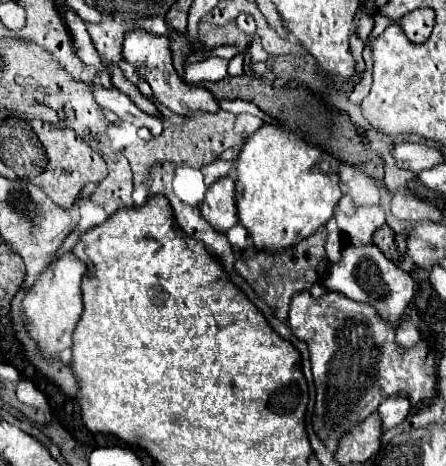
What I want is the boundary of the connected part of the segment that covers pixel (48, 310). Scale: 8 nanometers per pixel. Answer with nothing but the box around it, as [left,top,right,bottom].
[23,253,85,357]

